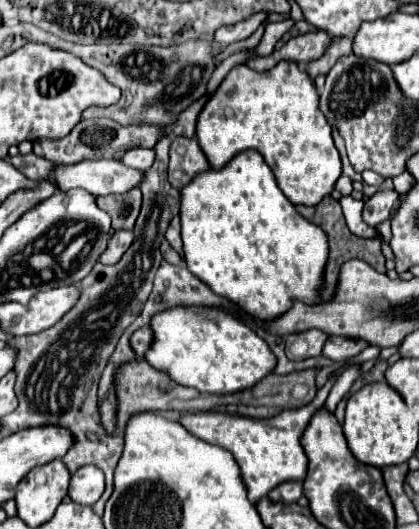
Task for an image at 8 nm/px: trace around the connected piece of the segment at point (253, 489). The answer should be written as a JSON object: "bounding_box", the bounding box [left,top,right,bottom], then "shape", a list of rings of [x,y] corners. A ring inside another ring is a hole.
{"bounding_box":[179,346,381,502],"shape":[[[367,346],[361,354],[357,354],[355,358],[347,360],[343,366],[339,366],[337,370],[331,372],[329,380],[325,382],[325,386],[317,392],[317,396],[313,398],[313,402],[309,402],[307,406],[295,408],[295,410],[283,410],[281,414],[277,414],[271,420],[259,420],[259,418],[239,418],[239,416],[225,416],[225,414],[189,414],[183,416],[179,422],[197,438],[209,442],[209,444],[217,444],[223,446],[225,450],[229,450],[239,468],[241,468],[241,478],[249,490],[249,500],[251,502],[259,502],[261,498],[265,498],[275,486],[289,482],[289,480],[297,480],[303,482],[305,474],[307,474],[307,456],[303,452],[301,446],[301,436],[309,424],[309,420],[313,418],[313,414],[323,406],[323,402],[329,396],[329,390],[333,388],[335,380],[353,364],[361,364],[365,360],[377,358],[381,348],[373,348]]]}

